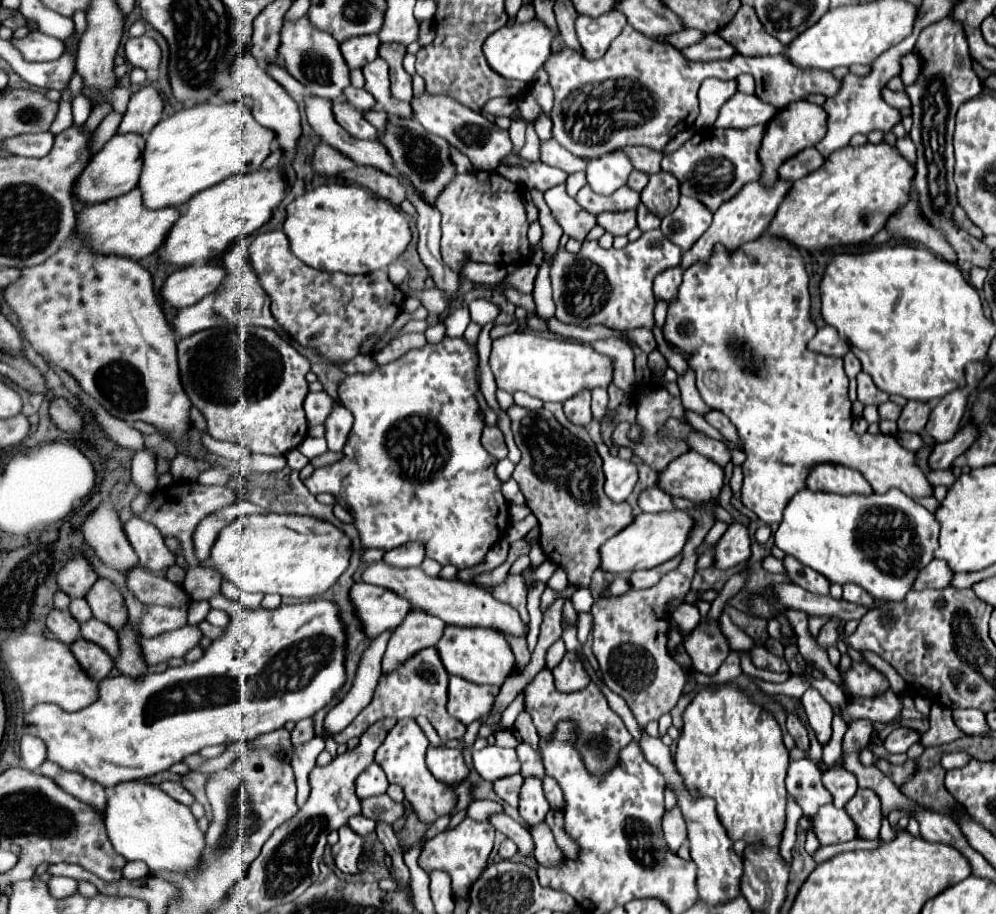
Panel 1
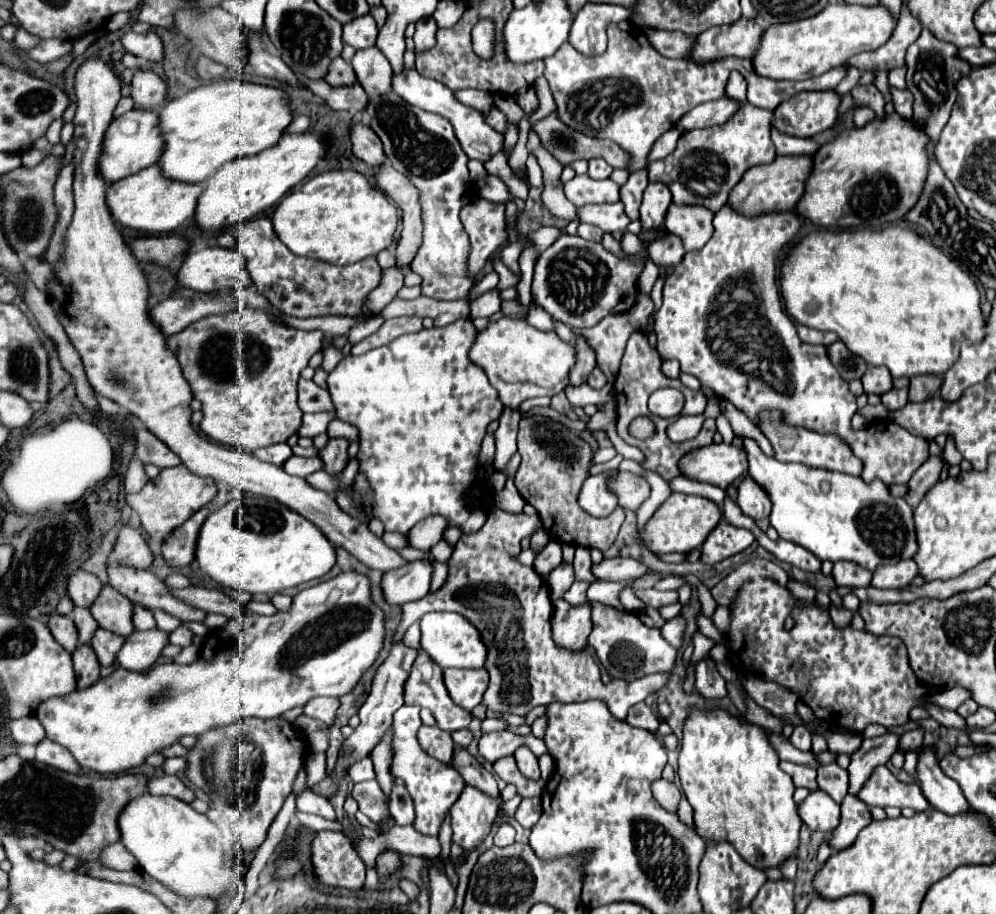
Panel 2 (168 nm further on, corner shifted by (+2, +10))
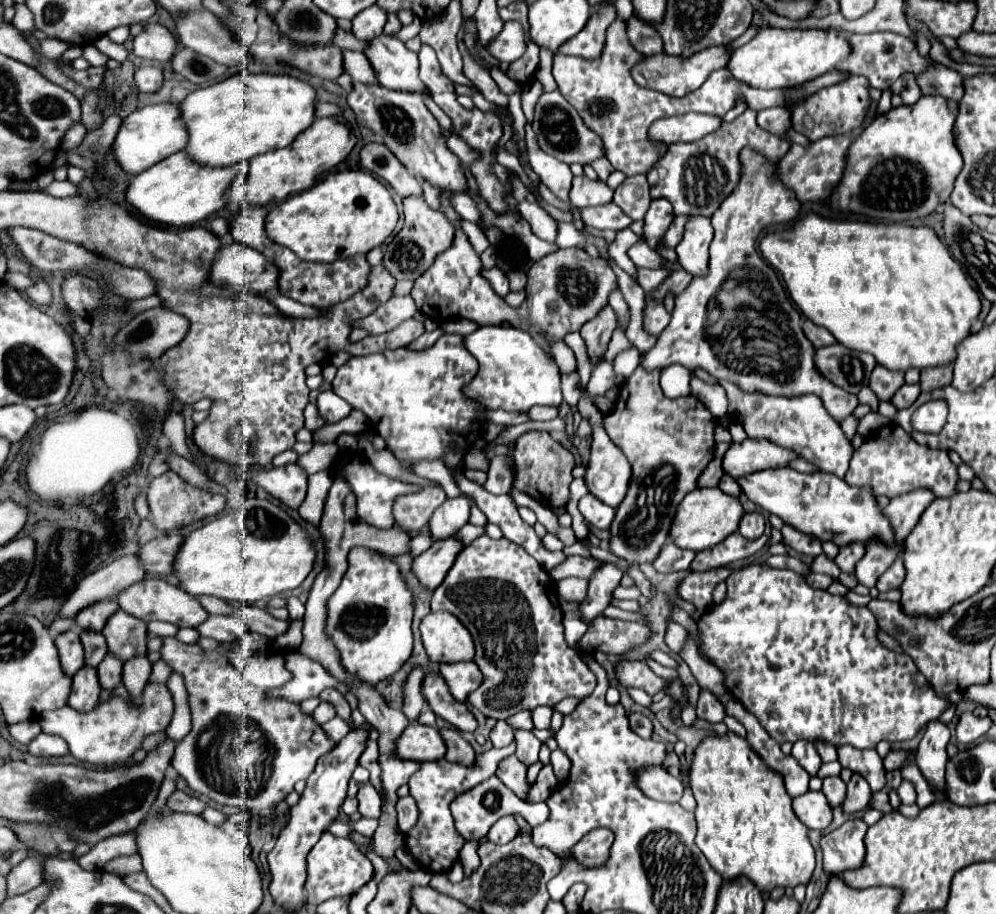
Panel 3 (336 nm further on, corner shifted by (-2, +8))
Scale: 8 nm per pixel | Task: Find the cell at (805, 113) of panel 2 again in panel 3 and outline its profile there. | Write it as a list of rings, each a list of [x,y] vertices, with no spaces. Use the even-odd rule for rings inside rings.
[[[851,76],[839,84],[833,84],[829,88],[821,88],[819,92],[799,100],[791,112],[793,130],[801,132],[809,140],[821,140],[825,136],[837,136],[851,132],[853,128],[861,126],[867,108],[869,108],[869,94],[867,94],[867,78],[863,76]]]

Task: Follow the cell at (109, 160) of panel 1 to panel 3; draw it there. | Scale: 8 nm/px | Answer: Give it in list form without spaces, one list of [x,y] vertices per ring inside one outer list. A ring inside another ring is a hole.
[[[153,104],[131,112],[113,140],[113,154],[121,170],[129,176],[137,176],[149,166],[165,160],[167,156],[183,150],[187,144],[187,130],[179,116],[179,106],[175,104]]]

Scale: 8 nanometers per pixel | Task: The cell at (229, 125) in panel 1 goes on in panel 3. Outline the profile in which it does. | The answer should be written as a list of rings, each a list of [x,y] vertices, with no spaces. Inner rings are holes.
[[[237,74],[191,92],[181,104],[181,120],[189,132],[187,156],[199,166],[223,168],[257,154],[289,146],[315,114],[315,88],[291,76]]]

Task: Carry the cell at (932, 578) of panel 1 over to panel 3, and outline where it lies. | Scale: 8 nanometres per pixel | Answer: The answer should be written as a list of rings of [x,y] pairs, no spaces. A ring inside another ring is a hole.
[[[897,556],[897,560],[879,576],[877,590],[887,592],[891,588],[899,588],[903,584],[903,580],[905,580],[905,566],[903,566],[901,556]]]

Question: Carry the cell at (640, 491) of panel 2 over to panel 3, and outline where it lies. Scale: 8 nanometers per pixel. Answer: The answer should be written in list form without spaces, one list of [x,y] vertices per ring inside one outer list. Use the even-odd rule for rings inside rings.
[[[581,392],[581,398],[577,402],[577,410],[581,414],[581,418],[587,418],[587,422],[593,428],[593,444],[591,444],[591,460],[587,464],[587,474],[585,474],[585,482],[591,494],[595,494],[601,502],[617,508],[621,504],[621,500],[625,500],[627,490],[629,490],[629,482],[631,482],[631,464],[627,462],[625,454],[611,442],[611,438],[605,434],[605,426],[603,426],[603,414],[597,410],[597,406],[589,400],[587,392]]]

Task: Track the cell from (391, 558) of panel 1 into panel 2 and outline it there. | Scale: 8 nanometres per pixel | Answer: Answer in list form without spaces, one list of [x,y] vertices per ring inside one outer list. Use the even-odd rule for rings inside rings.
[[[429,516],[429,518],[423,518],[417,526],[413,526],[413,530],[407,534],[409,536],[409,546],[411,548],[417,548],[417,550],[423,550],[423,552],[429,552],[431,546],[435,546],[441,538],[443,538],[443,532],[449,524],[445,522],[445,518],[441,516]]]

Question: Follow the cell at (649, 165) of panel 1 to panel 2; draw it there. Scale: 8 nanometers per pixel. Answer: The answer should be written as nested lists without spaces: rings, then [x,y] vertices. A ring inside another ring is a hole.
[[[549,114],[547,118],[533,124],[533,132],[539,136],[541,146],[549,150],[549,154],[559,160],[563,166],[583,158],[603,158],[613,168],[621,168],[629,164],[629,154],[621,150],[615,142],[589,138],[587,134],[581,134],[569,126],[563,126],[563,122],[555,114]]]

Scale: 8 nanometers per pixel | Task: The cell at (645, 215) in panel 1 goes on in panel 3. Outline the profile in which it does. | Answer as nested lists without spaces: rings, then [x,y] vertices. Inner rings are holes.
[[[631,176],[627,178],[617,190],[615,190],[615,198],[613,202],[623,208],[623,212],[631,218],[631,220],[643,220],[651,196],[649,196],[649,182],[645,176]]]

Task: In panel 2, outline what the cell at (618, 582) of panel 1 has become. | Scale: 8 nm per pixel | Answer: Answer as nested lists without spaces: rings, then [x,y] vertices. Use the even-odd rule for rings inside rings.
[[[575,546],[575,560],[573,560],[573,566],[575,566],[577,578],[589,580],[589,582],[595,580],[595,578],[591,576],[591,572],[589,572],[589,568],[591,568],[591,555],[587,546]]]

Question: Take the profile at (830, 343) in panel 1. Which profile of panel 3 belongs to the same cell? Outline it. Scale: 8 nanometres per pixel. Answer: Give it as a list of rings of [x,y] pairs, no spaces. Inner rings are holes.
[[[809,320],[803,324],[803,332],[805,332],[805,336],[809,338],[809,342],[811,342],[815,348],[823,348],[823,346],[829,346],[829,344],[835,344],[835,342],[837,342],[825,328],[815,326],[815,324],[809,322]]]

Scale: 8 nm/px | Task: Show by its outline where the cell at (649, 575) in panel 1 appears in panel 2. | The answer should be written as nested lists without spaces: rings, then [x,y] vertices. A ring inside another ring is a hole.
[[[603,558],[599,564],[591,564],[591,572],[597,580],[635,580],[647,572],[647,568],[633,558]]]

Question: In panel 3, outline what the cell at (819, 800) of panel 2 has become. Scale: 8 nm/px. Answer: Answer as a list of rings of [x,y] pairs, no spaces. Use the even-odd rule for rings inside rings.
[[[805,792],[793,798],[793,810],[797,818],[811,830],[825,830],[833,820],[833,808],[827,804],[821,792]]]

